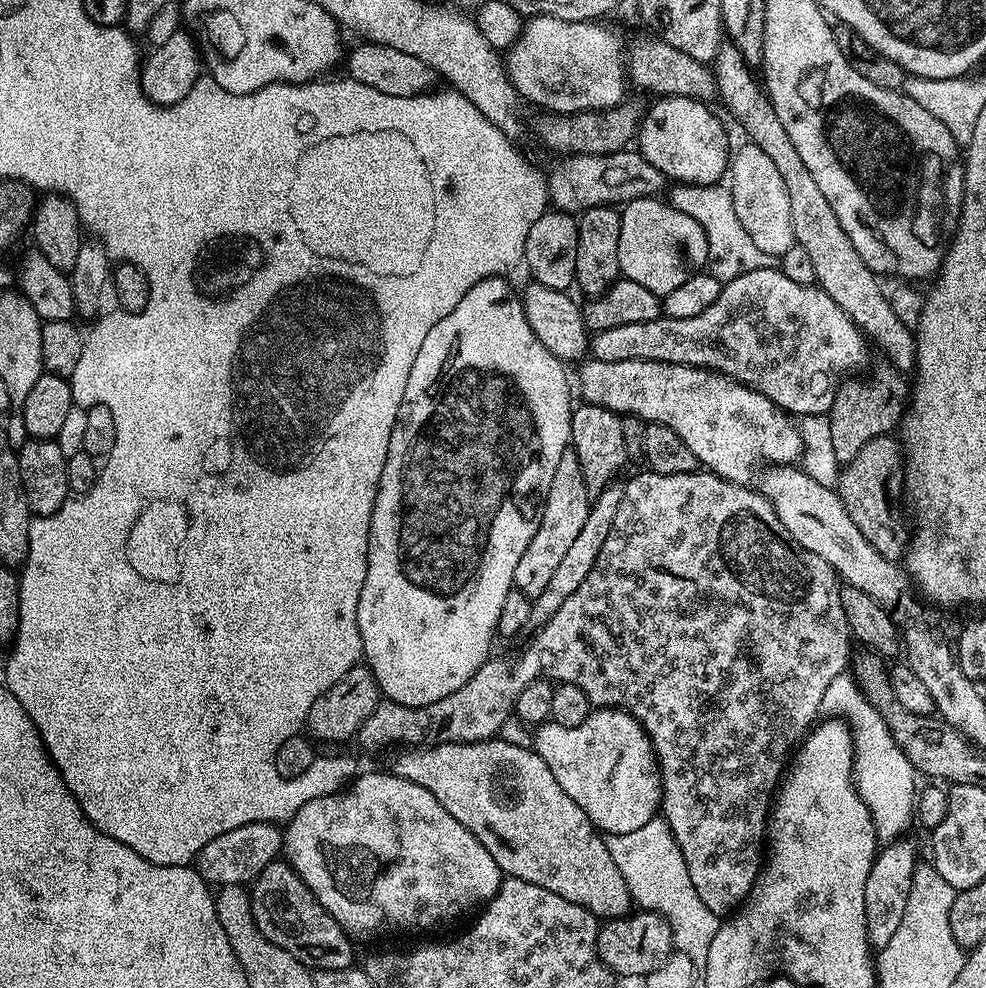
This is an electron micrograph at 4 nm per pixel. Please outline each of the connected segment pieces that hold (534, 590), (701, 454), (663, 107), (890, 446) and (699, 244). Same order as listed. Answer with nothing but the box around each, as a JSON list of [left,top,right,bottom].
[[512,450,592,598],[580,358,804,485],[638,96,730,185],[838,434,910,561],[618,198,708,297]]

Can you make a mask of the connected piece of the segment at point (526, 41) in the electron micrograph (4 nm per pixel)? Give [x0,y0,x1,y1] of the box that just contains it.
[506,16,626,114]

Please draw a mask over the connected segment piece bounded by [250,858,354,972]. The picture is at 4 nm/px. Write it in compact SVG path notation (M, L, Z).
M277 858L270 862L251 885L250 895L254 922L260 933L270 942L274 942L274 946L282 946L282 950L286 950L286 954L294 954L294 958L298 958L298 962L302 962L316 972L346 970L353 967L353 941L347 932L340 929L338 922L334 922L334 918L330 918L330 914L326 914L326 910L318 902L318 898L314 898L310 886L306 886L306 882L302 882L302 878L292 869L292 865L288 863L287 859Z

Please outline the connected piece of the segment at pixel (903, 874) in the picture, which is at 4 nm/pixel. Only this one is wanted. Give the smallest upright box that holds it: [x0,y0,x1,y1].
[866,838,918,950]

